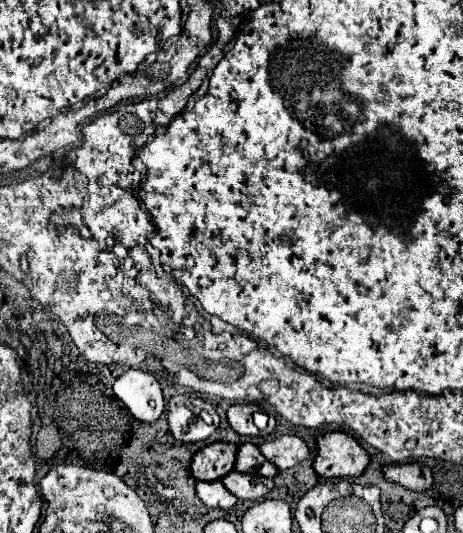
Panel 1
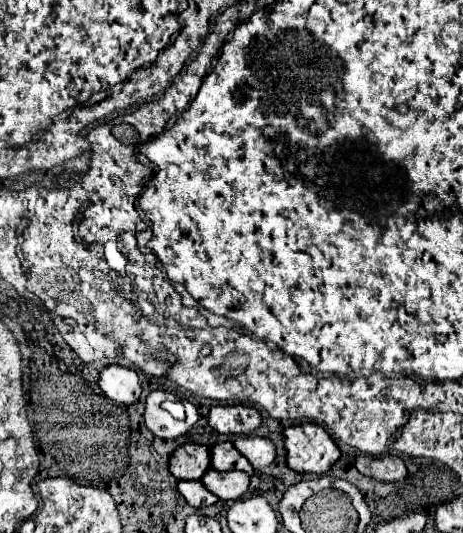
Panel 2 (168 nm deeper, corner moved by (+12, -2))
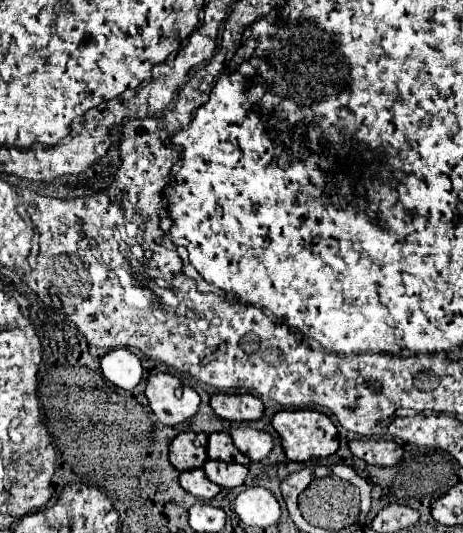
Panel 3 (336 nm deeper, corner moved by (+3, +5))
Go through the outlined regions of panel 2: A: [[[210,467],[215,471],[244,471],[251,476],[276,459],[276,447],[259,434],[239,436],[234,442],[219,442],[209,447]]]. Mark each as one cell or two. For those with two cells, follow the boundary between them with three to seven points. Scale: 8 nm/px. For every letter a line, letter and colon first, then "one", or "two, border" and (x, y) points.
A: two, border (233, 443), (233, 446), (255, 469)

